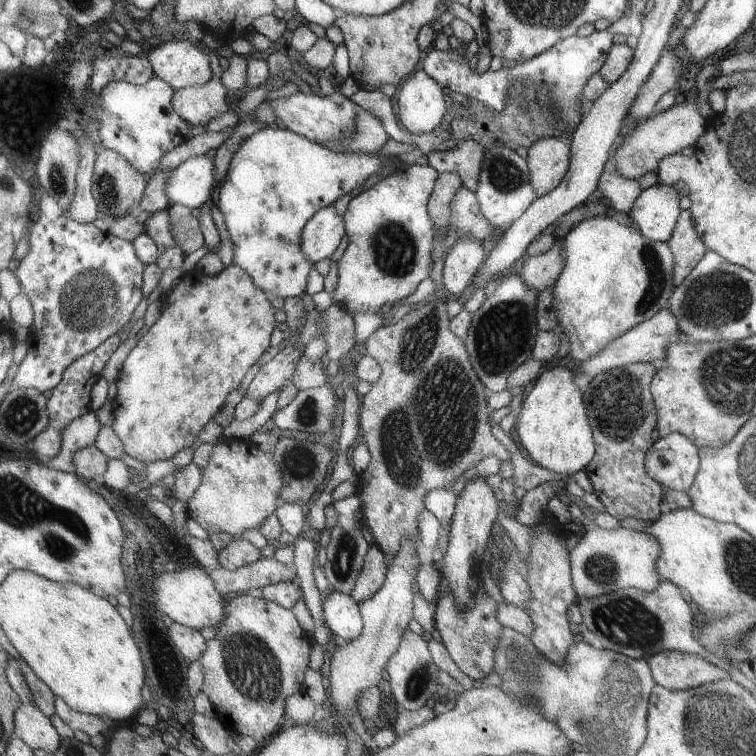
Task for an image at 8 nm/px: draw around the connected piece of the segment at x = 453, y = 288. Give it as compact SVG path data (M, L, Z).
M457 240L455 248L445 260L445 288L449 296L461 298L467 296L467 290L473 286L477 270L485 258L483 246L477 240Z

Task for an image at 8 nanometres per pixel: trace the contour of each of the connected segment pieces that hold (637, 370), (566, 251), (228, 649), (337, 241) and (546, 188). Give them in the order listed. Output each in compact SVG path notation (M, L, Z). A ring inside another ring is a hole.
M627 364L595 376L583 392L587 422L597 446L585 476L593 486L593 494L605 506L605 514L617 522L623 518L655 522L661 516L659 504L665 490L645 472L645 456L661 438L657 434L657 406L649 388L653 374L655 368L651 364Z
M593 216L579 222L561 238L561 256L565 268L551 288L551 304L557 314L559 332L569 340L569 358L583 362L595 356L605 344L617 340L629 328L657 316L669 296L673 296L673 252L663 242L651 242L631 226L621 226L607 216Z
M237 594L229 604L229 614L217 628L217 636L207 642L201 658L205 666L203 694L209 696L217 718L233 734L251 736L265 746L279 734L285 720L287 700L305 690L311 656L311 636L305 634L297 614L265 598Z
M327 206L321 212L317 212L317 216L313 216L313 220L305 226L305 234L301 236L301 250L313 264L325 258L331 260L333 256L339 256L345 244L347 244L347 226L343 216L343 206Z
M545 138L525 150L529 162L529 184L537 198L559 188L569 174L571 150L567 140Z

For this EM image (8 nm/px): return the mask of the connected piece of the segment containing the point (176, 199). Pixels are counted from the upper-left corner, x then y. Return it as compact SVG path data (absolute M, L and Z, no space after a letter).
M197 156L183 162L167 178L165 194L171 200L171 206L183 204L191 210L201 210L211 194L217 194L215 188L215 160L209 156Z

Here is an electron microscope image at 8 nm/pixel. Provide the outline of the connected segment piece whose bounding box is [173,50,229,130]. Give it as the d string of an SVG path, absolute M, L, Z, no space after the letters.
M209 52L209 62L211 62L211 70L213 70L213 80L207 84L199 84L199 86L185 86L181 90L177 90L177 96L173 98L173 106L175 110L195 128L205 130L207 124L229 112L229 104L227 104L227 86L223 84L223 74L225 70L219 66L219 58L215 56L215 52Z

